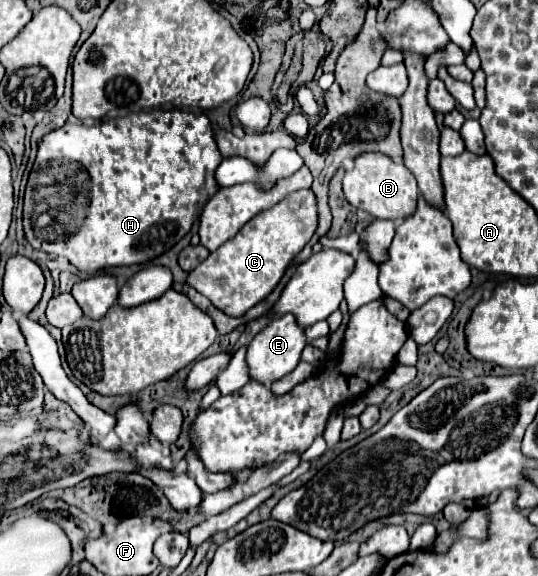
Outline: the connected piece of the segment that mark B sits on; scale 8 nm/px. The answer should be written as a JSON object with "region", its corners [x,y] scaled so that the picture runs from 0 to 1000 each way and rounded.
{"region":[[[671,267],[656,278],[656,292],[641,299],[638,306],[638,337],[641,347],[649,347],[652,358],[671,361],[697,378],[719,378],[719,382],[742,382],[775,361],[775,344],[779,344],[779,326],[771,316],[771,306],[749,288],[734,285],[723,271],[716,267]]]}

